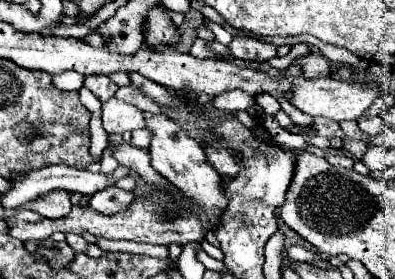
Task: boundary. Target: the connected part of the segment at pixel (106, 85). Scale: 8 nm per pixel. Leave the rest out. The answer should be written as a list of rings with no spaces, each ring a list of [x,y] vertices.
[[[93,74],[93,76],[85,78],[85,88],[89,88],[101,102],[105,102],[115,94],[115,90],[119,86],[115,82],[111,82],[105,74]]]

